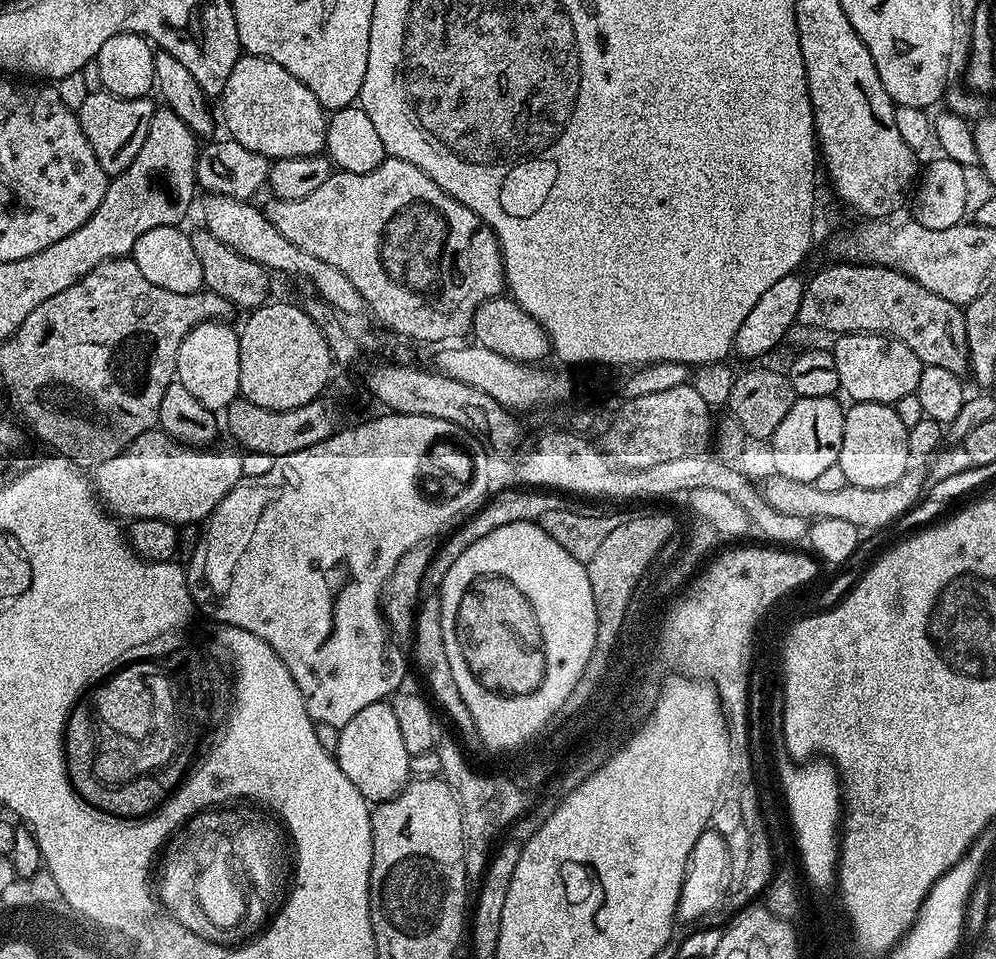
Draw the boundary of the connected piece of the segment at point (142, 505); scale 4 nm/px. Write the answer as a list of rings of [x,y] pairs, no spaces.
[[[159,430],[147,432],[114,458],[96,465],[96,494],[105,509],[117,517],[128,516],[132,520],[162,518],[177,526],[200,524],[207,521],[218,502],[222,502],[244,476],[239,451],[212,450],[208,446],[185,446]]]

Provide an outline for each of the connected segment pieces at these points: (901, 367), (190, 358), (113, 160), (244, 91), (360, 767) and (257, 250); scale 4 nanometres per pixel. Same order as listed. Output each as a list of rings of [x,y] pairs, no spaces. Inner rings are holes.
[[[845,332],[835,337],[836,345],[830,348],[834,358],[834,366],[838,366],[838,382],[840,392],[849,396],[849,401],[865,404],[895,405],[898,398],[906,398],[906,394],[915,392],[922,367],[920,359],[902,341],[895,340],[893,336],[884,336],[880,332]]]
[[[207,320],[205,324],[194,326],[182,346],[178,346],[176,355],[176,380],[202,406],[213,410],[227,409],[240,396],[240,338],[231,323],[218,320]]]
[[[101,90],[88,93],[86,102],[82,102],[78,113],[82,134],[86,134],[86,142],[90,142],[90,150],[94,150],[98,166],[102,166],[110,178],[126,170],[126,166],[134,162],[134,154],[142,150],[142,142],[146,142],[146,130],[150,130],[150,118],[157,109],[157,105],[150,101],[148,96],[122,98]]]
[[[241,55],[226,78],[222,97],[227,135],[246,150],[267,156],[269,161],[282,158],[319,156],[325,151],[328,116],[314,94],[290,70],[261,56]]]
[[[391,703],[371,704],[366,706],[366,710],[358,710],[358,714],[354,714],[354,718],[340,729],[334,759],[342,774],[354,782],[365,800],[377,805],[395,798],[409,783],[410,757],[402,742],[402,729],[398,726],[398,717]]]
[[[211,194],[203,197],[204,205],[200,208],[200,216],[203,227],[207,228],[218,242],[230,246],[238,254],[258,262],[269,273],[285,272],[288,276],[298,276],[302,280],[309,280],[316,287],[315,295],[325,300],[331,308],[345,317],[356,316],[365,311],[366,305],[362,294],[354,290],[354,285],[342,270],[330,266],[330,262],[322,262],[322,258],[314,258],[314,254],[306,254],[302,246],[294,246],[290,238],[282,238],[282,234],[268,221],[267,211],[255,208],[255,203],[247,200],[235,200],[229,196],[213,196]]]

